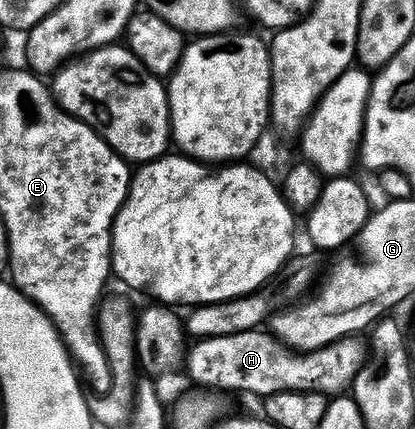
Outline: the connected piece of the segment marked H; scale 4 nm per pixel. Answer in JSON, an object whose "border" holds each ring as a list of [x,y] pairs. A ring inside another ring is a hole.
{"border":[[[269,331],[207,337],[194,345],[197,346],[187,353],[189,377],[197,384],[194,386],[222,394],[254,393],[260,399],[274,397],[276,393],[344,394],[352,390],[353,381],[367,360],[366,342],[364,345],[357,337],[346,337],[314,353],[288,349]]]}

